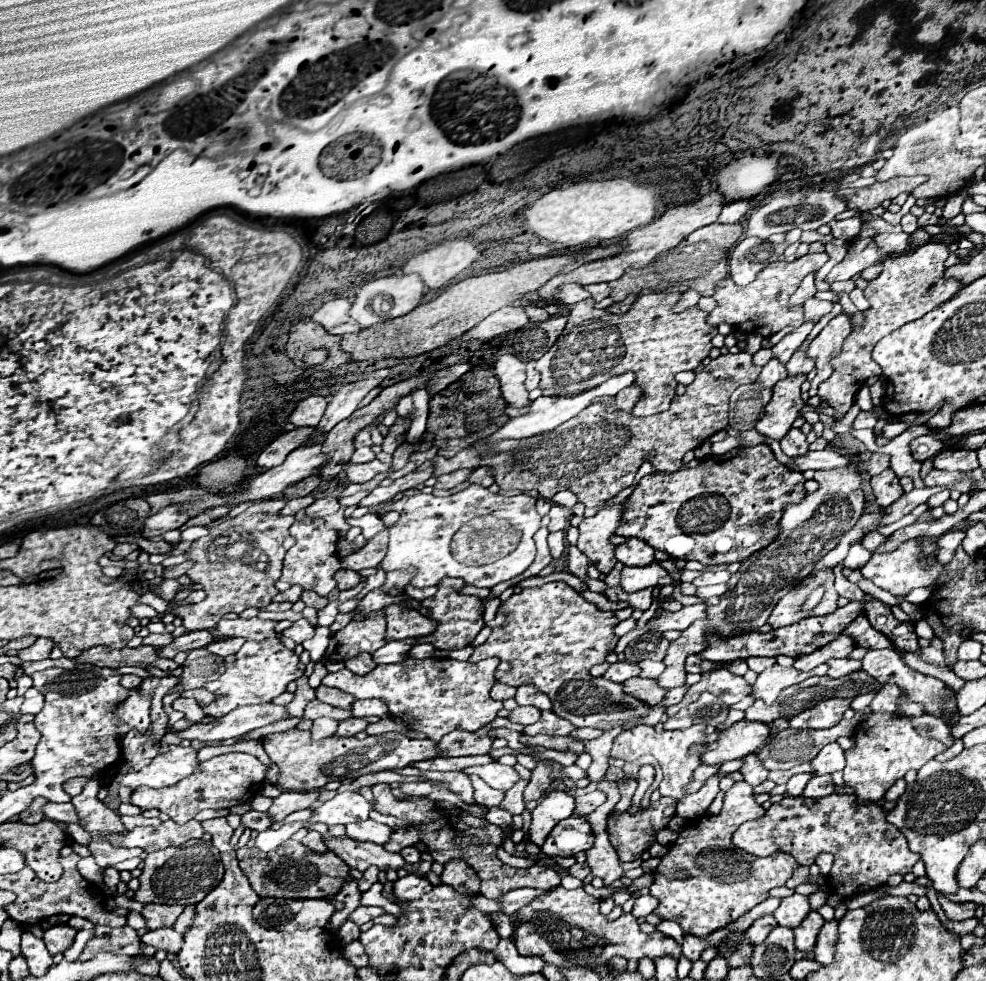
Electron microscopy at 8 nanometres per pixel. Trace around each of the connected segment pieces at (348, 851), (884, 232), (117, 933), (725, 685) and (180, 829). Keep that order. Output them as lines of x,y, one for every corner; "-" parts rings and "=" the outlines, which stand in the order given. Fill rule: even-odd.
326,835
326,837
322,837
322,841
330,851
334,851
342,861
346,861
346,865
350,865
358,871
366,871
370,865
376,865
382,871
386,871
386,869
398,871
406,865
406,861
402,859
400,853
388,853
382,845
374,845
370,841
366,841
366,843
354,841
348,835
342,835
342,837
=
880,217
862,219
860,235
848,243
848,255
830,271
826,281
834,283
852,279
892,253
904,253
906,247
908,235
900,229
900,225
890,225
=
96,925
96,937
86,943
80,961
92,959
98,951
110,951
114,955
140,955
142,947
138,933
128,925
118,929
=
718,669
718,671
702,673
702,679
700,679
696,685
688,687
684,699
682,699
678,705
672,705
672,707
666,709
668,717
674,717
680,709
688,707
688,705
690,705
692,701
696,701
696,699
700,697
700,693
704,693
704,691
710,691
710,693
714,693
716,697
722,697
728,705
734,705
734,703
738,703
742,697
750,695
752,687
746,683
744,677
734,675
734,673
730,673
728,669
=
168,819
158,827
136,827
126,835
112,833
112,835
106,835
106,839
120,847
140,847
146,853
152,853
172,845
182,845
190,839
200,839
202,835
204,835
204,829
194,819
184,825
178,825
172,819

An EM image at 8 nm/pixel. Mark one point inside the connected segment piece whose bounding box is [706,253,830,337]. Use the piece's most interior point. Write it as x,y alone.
761,307

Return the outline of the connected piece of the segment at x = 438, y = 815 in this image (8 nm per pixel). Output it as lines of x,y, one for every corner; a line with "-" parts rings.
376,783
372,787
374,793
374,809
378,813
384,815
392,815
398,819
404,819
410,823
410,827
418,829
420,839
430,847
430,855
434,861
438,863
448,863
450,859
464,859
480,877
482,887
480,887
480,895
496,899
508,891
520,889
520,887
534,887
534,889
554,889
560,885
560,875
556,869
546,867
546,865
534,865
530,869
514,869
506,863
502,863
496,857
498,847
502,845
502,841
508,837
508,833
486,821
486,813
488,809
484,809
484,813
480,815
480,821
484,823
482,827
470,827
468,823
464,823
464,815
470,815
470,811
464,811
456,805
452,807
442,807
440,801
432,801
432,799
418,799
418,801
400,801
392,795
392,787
388,783

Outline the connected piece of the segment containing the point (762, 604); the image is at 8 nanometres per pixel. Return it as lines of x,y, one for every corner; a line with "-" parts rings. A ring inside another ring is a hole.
852,455
852,463
850,467
842,467
842,471
834,469
834,471
816,471
814,479
820,481
820,487
818,491
814,491
812,495
808,495
802,503
798,505
788,505
782,513
782,521
780,521
780,535
774,543
770,543
768,547
774,547
774,557
758,557
758,555
752,555
750,559
742,561
742,567
740,567
740,573
742,573
742,581
736,581
736,593
728,593
720,597
720,603
714,605
714,607
708,607
708,615
706,619
700,619
700,621
694,621
686,631
680,633
680,637
676,641
670,641
670,647
666,651
666,657
664,657
664,673
656,679
658,685
662,689
674,689
674,687
680,687
684,685
686,681
686,671
684,671
684,661
688,655
692,653
698,653
706,647
706,633
708,631
714,631
718,633
720,637
730,637
730,635
740,635
740,633
746,633
746,631
758,631
770,617
772,613
772,607
778,603
778,599
782,595
786,595
796,583
800,583
802,579
806,579
812,569
814,569
814,563
820,561
830,549
834,549
840,541
840,537
850,531
856,521
860,519
860,515
864,513
864,505
866,505
866,497
864,497
864,491
862,491
862,477
860,477
860,463
862,459
858,459
856,463
856,455

